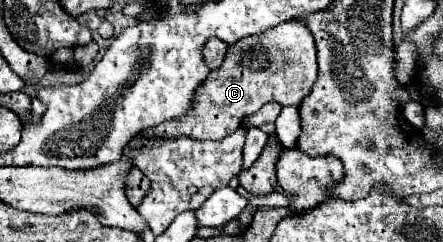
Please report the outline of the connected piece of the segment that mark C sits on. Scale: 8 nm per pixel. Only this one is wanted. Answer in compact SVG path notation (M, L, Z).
M287 21L287 23L281 23L281 25L265 31L263 35L245 37L245 39L237 41L235 45L231 45L221 69L211 71L207 81L199 85L197 99L195 99L189 115L185 115L185 119L167 121L167 123L161 123L157 127L151 127L149 131L145 131L145 135L149 135L149 137L181 137L181 135L187 135L191 139L219 141L219 139L231 135L241 125L241 121L245 117L253 115L257 109L261 109L269 101L299 107L301 101L313 89L315 81L317 81L317 47L315 47L313 35L305 23Z

